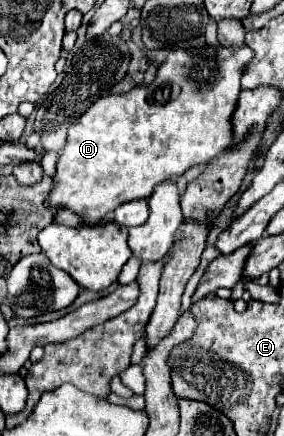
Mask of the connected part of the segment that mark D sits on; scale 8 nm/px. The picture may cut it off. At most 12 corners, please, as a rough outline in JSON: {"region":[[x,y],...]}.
{"region":[[250,47],[172,51],[68,131],[44,205],[98,225],[232,145]]}

